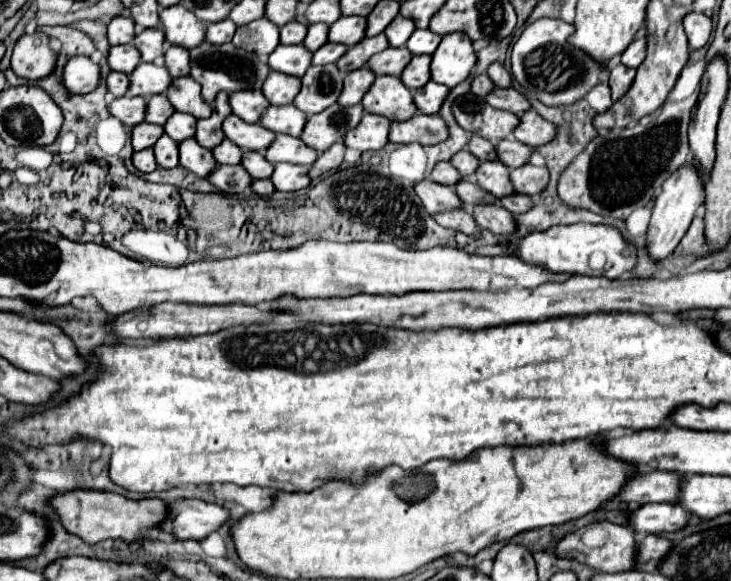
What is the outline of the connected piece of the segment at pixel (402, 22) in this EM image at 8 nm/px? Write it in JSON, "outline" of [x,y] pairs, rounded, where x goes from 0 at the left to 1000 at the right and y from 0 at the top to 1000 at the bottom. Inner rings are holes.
{"outline":[[[543,29],[538,33],[538,40],[527,50],[527,60],[535,74],[535,81],[551,81],[557,74],[557,67],[565,60],[568,53],[568,40],[565,33],[554,33],[554,29]]]}

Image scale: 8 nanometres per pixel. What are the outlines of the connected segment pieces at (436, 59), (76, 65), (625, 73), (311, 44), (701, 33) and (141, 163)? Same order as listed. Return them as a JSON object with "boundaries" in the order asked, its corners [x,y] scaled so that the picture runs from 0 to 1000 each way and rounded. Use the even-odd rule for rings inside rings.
{"boundaries":[[[[614,57],[592,91],[590,136],[620,153],[644,129],[650,108],[647,71],[636,57]]],[[[122,98],[97,102],[86,122],[86,143],[97,160],[124,160],[133,153],[138,136],[135,112]]],[[[855,112],[839,115],[839,122],[833,129],[833,150],[836,150],[839,174],[847,174],[860,157],[866,136],[869,136],[869,119],[860,119]]],[[[445,40],[423,43],[423,53],[420,53],[420,64],[417,64],[415,77],[423,88],[434,88],[434,81],[439,81],[439,77],[447,74],[447,57],[450,57],[450,43],[445,43]]],[[[943,22],[934,36],[945,84],[959,84],[973,64],[973,33],[962,22]]],[[[196,256],[196,260],[187,260],[182,263],[182,284],[193,294],[193,298],[207,298],[215,291],[215,277],[212,277],[212,267],[207,256]]]]}

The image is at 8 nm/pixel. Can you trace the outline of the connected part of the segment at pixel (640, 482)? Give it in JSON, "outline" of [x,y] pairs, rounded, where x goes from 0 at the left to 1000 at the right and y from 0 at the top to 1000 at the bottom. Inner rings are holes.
{"outline":[[[877,811],[855,831],[847,862],[858,866],[926,866],[932,845],[932,818],[910,811]]]}

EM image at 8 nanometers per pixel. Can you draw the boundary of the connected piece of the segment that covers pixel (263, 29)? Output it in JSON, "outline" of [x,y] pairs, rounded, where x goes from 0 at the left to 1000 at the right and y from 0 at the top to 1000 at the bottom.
{"outline":[[[357,29],[352,36],[343,36],[341,43],[324,46],[319,77],[335,88],[346,88],[357,95],[357,102],[363,102],[382,77],[382,46],[371,40],[365,29]]]}

